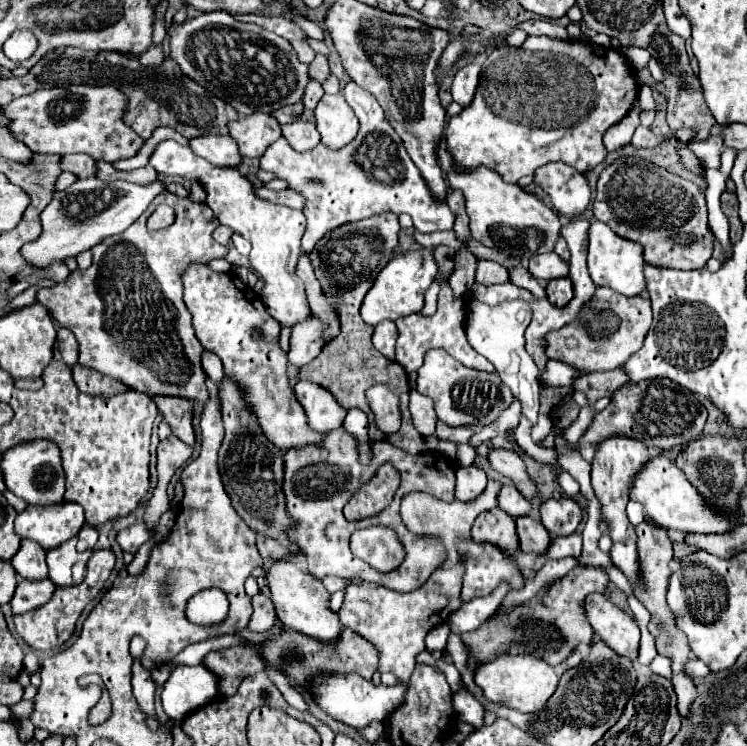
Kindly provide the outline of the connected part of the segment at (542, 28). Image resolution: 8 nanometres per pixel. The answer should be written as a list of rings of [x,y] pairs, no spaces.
[[[526,20],[526,22],[520,22],[518,26],[514,26],[512,30],[508,30],[508,32],[502,34],[502,36],[510,36],[514,30],[524,30],[526,34],[546,34],[546,36],[562,38],[562,40],[568,38],[564,26],[560,26],[560,24],[556,24],[556,22],[550,22],[550,20]]]

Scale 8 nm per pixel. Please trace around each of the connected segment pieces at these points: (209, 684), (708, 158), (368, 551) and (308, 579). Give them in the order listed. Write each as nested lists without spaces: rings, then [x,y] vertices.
[[[174,666],[162,690],[164,712],[172,720],[184,720],[188,714],[206,706],[216,696],[216,676],[200,666]]]
[[[712,136],[706,142],[694,142],[692,148],[694,148],[696,156],[702,160],[704,168],[718,168],[720,166],[720,154],[724,150],[720,138]]]
[[[364,528],[352,534],[350,548],[354,556],[368,562],[380,572],[394,570],[404,560],[404,550],[396,534],[388,528]]]
[[[290,558],[280,560],[266,560],[266,584],[270,588],[270,598],[274,602],[274,610],[280,618],[280,622],[286,628],[298,630],[302,634],[308,634],[312,638],[318,638],[322,642],[334,642],[342,630],[342,624],[334,612],[328,608],[328,592],[322,586],[318,578],[314,578],[308,572],[302,572],[296,562]]]

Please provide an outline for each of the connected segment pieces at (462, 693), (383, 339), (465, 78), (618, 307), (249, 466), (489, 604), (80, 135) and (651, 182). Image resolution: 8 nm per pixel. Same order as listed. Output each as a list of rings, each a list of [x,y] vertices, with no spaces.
[[[460,682],[460,690],[452,692],[452,704],[454,704],[454,712],[458,716],[458,720],[468,722],[476,728],[482,726],[484,720],[484,706],[472,696],[472,692],[468,690],[468,686],[464,682]]]
[[[386,320],[386,322],[382,322],[382,324],[378,324],[374,328],[372,344],[377,350],[380,350],[380,354],[389,360],[394,360],[396,338],[398,338],[396,324],[390,322],[390,320]]]
[[[466,64],[464,68],[460,68],[454,76],[452,82],[452,98],[454,102],[458,102],[460,106],[466,106],[472,102],[474,94],[476,94],[476,86],[478,86],[478,78],[480,78],[480,66],[478,64]]]
[[[598,288],[594,298],[586,302],[586,308],[582,308],[578,320],[574,320],[574,324],[566,324],[566,328],[550,332],[550,336],[546,338],[546,354],[548,358],[568,362],[588,372],[614,370],[642,348],[650,324],[652,310],[648,298],[626,298],[618,292],[610,292],[610,288]]]
[[[230,380],[220,382],[220,402],[222,402],[222,420],[226,436],[218,452],[218,466],[224,488],[232,500],[238,516],[256,532],[274,540],[288,540],[288,532],[294,524],[286,510],[286,496],[282,492],[284,484],[284,458],[282,450],[274,448],[264,436],[246,406],[236,384]]]
[[[502,584],[502,588],[498,588],[496,592],[492,592],[486,598],[474,598],[470,602],[466,602],[458,612],[454,612],[454,616],[450,618],[450,628],[454,634],[466,634],[466,632],[474,632],[478,630],[492,614],[494,610],[500,606],[502,598],[506,596],[506,584]]]
[[[72,84],[64,88],[48,88],[48,90],[38,90],[34,94],[22,96],[18,100],[12,100],[8,106],[4,106],[4,114],[10,118],[10,130],[16,132],[16,138],[24,142],[34,154],[74,154],[74,152],[84,152],[94,156],[94,160],[104,160],[104,162],[118,162],[124,158],[132,158],[140,146],[142,138],[124,124],[122,116],[126,112],[126,102],[128,96],[118,90],[116,86],[88,86],[88,84]]]
[[[626,158],[616,160],[608,166],[598,180],[598,194],[594,200],[594,218],[608,224],[618,236],[638,242],[644,248],[644,262],[658,268],[674,268],[674,270],[694,270],[702,268],[706,260],[712,256],[714,236],[708,228],[706,218],[706,200],[698,186],[690,180],[682,180],[646,160]]]

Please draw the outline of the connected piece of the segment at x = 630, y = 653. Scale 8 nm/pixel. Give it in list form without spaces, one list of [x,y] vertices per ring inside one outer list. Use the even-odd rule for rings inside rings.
[[[600,592],[586,596],[584,610],[586,610],[588,624],[594,628],[594,634],[598,638],[602,638],[620,656],[636,660],[640,630],[630,614],[614,606]]]

